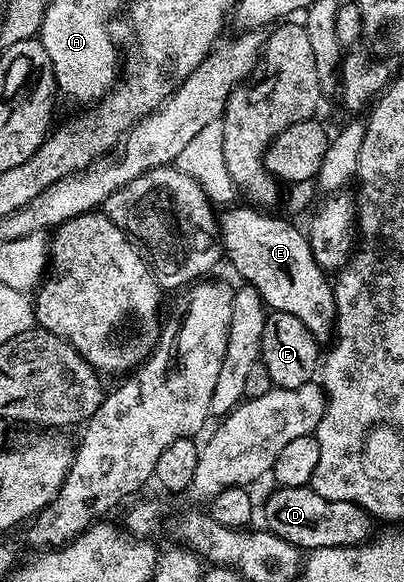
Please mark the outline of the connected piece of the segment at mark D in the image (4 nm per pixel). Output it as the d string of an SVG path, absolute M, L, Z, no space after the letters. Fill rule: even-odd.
M310 485L301 487L272 488L263 505L263 521L266 532L285 539L301 551L321 547L349 547L364 544L372 536L373 518L360 505L348 501L327 501L325 495L317 495Z

